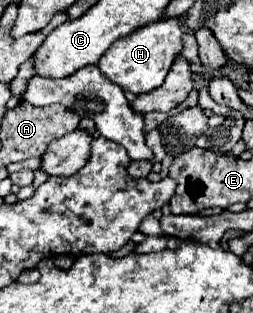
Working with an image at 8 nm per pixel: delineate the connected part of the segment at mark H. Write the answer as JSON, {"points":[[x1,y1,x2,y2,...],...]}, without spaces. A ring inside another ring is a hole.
{"points":[[165,18,165,20,145,26,145,30,141,28,137,32,129,34,127,38,121,38,119,42,115,42,109,48,109,52,101,56,97,66,107,80,121,86,125,92,145,94,163,84,163,80,173,64,173,58,175,58,175,54,181,52,181,48,183,48,183,44,181,44,181,30,179,30,177,18]]}

